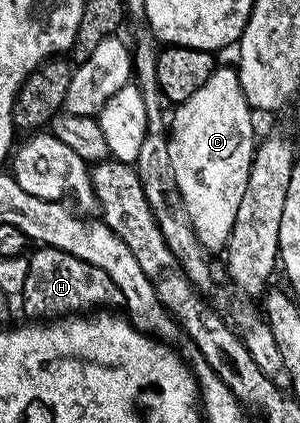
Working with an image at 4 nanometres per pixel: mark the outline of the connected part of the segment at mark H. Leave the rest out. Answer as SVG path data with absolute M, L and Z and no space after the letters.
M38 245L36 249L34 254L28 255L27 280L19 296L19 302L29 317L26 319L56 320L98 308L117 308L124 303L123 292L119 292L115 280L111 280L103 268L95 268L95 264L87 264L87 260L79 260L79 256L71 256L71 252L63 252L54 246Z

